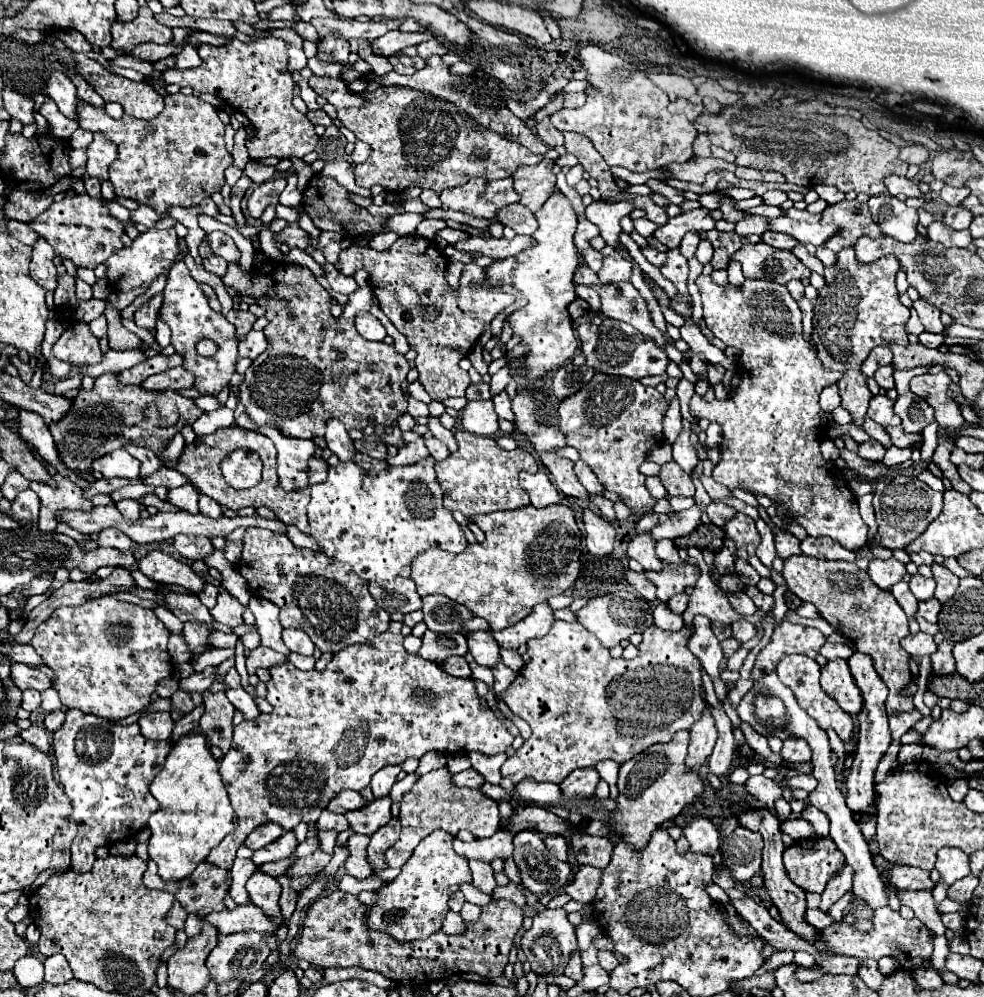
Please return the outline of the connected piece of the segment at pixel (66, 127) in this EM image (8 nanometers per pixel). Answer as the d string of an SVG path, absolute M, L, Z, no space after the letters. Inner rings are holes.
M46 100L40 108L40 114L48 120L52 136L58 140L68 140L70 134L78 128L78 124L72 124L72 120L68 120L58 108L56 104L52 104L52 100Z

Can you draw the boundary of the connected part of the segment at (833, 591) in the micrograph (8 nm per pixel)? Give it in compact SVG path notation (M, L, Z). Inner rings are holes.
M798 554L784 560L782 576L790 592L806 602L812 602L820 610L822 618L828 620L832 628L836 628L836 632L850 638L856 650L872 656L878 676L890 690L886 712L914 712L916 706L908 696L904 696L906 686L912 682L908 668L910 654L900 646L900 640L908 636L908 618L904 616L904 610L900 608L896 598L890 592L878 588L870 580L868 572L860 570L854 562L828 562Z

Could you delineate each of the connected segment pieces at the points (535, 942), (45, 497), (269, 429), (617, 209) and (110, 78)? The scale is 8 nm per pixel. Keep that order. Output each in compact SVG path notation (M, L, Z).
M556 908L556 910L546 910L544 914L536 914L532 928L526 930L526 934L522 936L520 948L524 950L534 974L560 976L564 972L570 956L578 950L574 926L568 922L566 912L562 908Z
M54 474L56 476L56 488L40 482L30 482L30 488L38 494L40 498L40 522L38 528L42 532L52 532L60 524L58 512L62 510L92 510L94 504L90 498L84 496L84 490L70 482L68 478Z
M246 414L236 418L236 424L246 430L258 430L264 436L270 436L270 440L278 450L278 478L284 490L294 492L308 488L308 460L314 456L316 450L312 440L286 438L278 428L268 424L258 428L252 422L248 422Z
M598 200L598 202L592 202L590 206L586 206L586 216L590 222L594 222L600 228L600 236L606 240L608 246L618 250L628 262L632 262L632 256L620 242L620 232L622 232L620 220L624 216L628 216L632 210L634 210L634 206L630 200L620 200L614 204Z
M74 54L74 58L78 60L78 72L106 102L122 104L124 112L134 118L154 118L162 112L164 98L148 82L134 82L112 74L84 54Z

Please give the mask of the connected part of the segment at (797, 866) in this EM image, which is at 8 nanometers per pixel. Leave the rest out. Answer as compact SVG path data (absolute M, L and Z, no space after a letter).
M828 836L800 840L784 850L784 868L788 878L806 892L822 894L828 880L834 878L842 866L844 854Z

